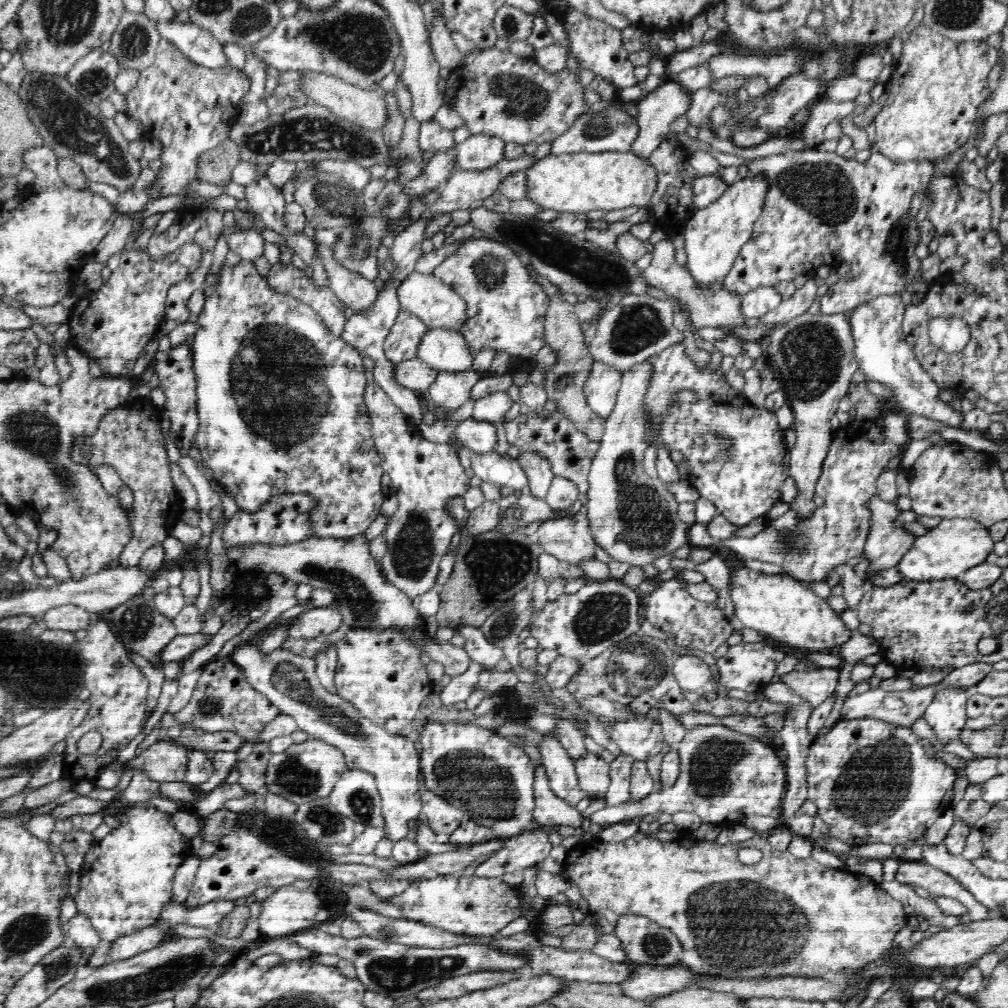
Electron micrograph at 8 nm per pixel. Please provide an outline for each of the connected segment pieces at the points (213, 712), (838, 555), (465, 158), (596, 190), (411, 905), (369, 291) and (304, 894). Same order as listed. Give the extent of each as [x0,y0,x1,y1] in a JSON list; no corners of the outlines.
[[173,658,280,745],[724,415,905,582],[456,135,505,171],[526,152,658,213],[343,874,523,937],[315,242,379,313],[257,885,321,939]]

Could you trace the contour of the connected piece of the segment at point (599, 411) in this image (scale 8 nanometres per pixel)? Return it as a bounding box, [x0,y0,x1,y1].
[583,361,621,420]

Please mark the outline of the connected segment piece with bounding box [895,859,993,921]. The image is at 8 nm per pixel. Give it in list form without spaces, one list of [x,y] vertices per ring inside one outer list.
[[[902,859],[895,879],[904,886],[925,888],[931,895],[959,900],[967,908],[967,920],[986,920],[993,916],[992,912],[980,904],[955,878],[928,863]]]

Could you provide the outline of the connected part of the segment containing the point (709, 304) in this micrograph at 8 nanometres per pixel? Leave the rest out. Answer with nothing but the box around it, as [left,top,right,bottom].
[644,239,745,328]

